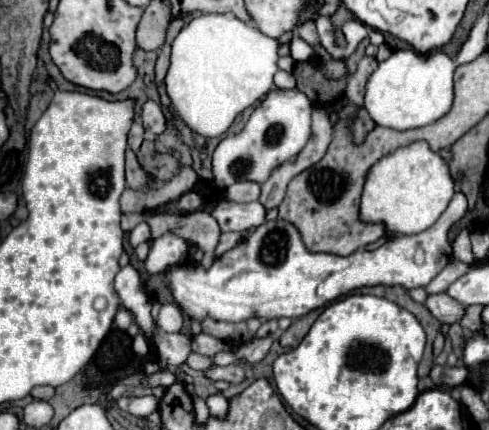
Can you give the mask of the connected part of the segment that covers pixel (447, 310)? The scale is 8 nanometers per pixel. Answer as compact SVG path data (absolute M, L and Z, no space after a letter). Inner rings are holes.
M438 293L438 295L430 295L424 303L428 307L428 311L440 321L440 323L460 323L460 319L464 317L466 307L454 299L450 299L450 295Z

